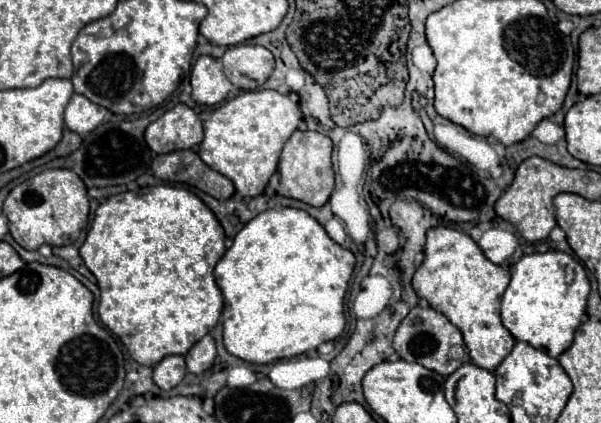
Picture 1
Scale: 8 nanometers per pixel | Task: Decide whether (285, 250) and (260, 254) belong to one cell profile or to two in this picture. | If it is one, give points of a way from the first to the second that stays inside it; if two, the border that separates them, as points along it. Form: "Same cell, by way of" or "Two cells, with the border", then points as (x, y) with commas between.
Same cell, by way of (273, 250)

